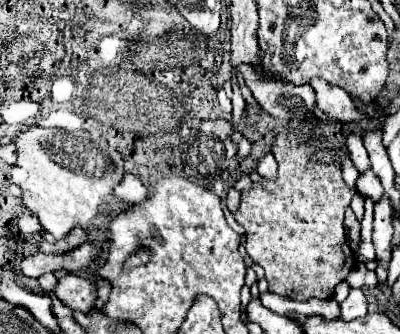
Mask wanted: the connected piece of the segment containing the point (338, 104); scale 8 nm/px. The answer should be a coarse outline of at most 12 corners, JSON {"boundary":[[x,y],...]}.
{"boundary":[[323,78],[309,80],[317,108],[339,122],[365,120],[351,96]]}

